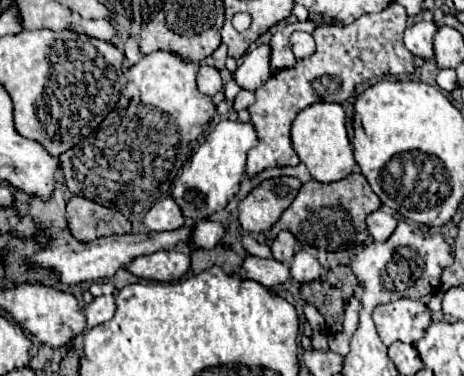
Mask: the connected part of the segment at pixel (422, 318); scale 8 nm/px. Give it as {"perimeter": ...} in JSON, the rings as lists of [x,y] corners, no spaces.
{"perimeter":[[[399,299],[379,305],[373,313],[373,321],[385,345],[391,345],[393,341],[417,343],[431,323],[431,311],[421,301]]]}

